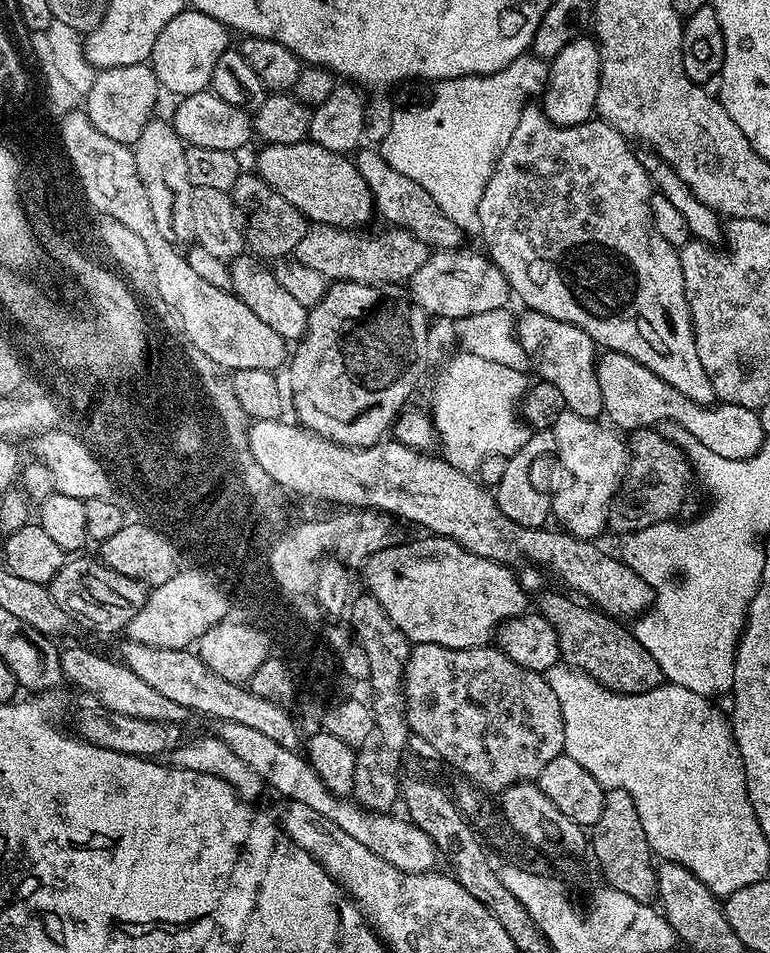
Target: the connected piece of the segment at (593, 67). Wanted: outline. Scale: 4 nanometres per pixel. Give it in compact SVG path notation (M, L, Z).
M581 34L571 40L550 62L548 85L542 93L542 107L546 118L550 118L550 122L559 128L578 126L593 119L596 112L600 85L600 48L595 39L588 37L587 40L586 37Z

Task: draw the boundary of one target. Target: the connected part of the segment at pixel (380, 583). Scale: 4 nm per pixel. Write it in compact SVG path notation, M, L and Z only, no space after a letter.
M424 534L421 537L409 544L397 542L392 548L376 552L368 557L362 569L366 592L381 604L382 610L410 641L447 648L482 648L495 637L504 621L525 615L524 588L516 581L512 573L515 571L509 565L470 554L470 550L444 536Z

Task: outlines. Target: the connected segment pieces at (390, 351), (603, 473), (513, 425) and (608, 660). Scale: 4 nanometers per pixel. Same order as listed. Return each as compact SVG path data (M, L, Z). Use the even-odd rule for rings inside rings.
M342 280L333 283L326 290L326 294L318 301L308 314L308 331L300 337L290 356L290 363L287 365L288 384L292 387L292 400L290 396L290 408L296 411L295 419L303 427L306 427L316 436L326 438L330 442L340 444L343 448L369 448L380 443L389 435L390 429L395 425L397 416L405 411L408 399L412 391L420 384L424 376L424 367L428 364L428 313L422 311L411 295L400 286L381 286L379 284L359 284Z
M566 410L550 429L556 443L554 456L560 459L568 475L568 484L562 485L556 496L554 492L551 497L552 516L563 531L580 540L592 540L603 528L609 527L608 508L614 503L630 460L627 443L619 440L611 427L600 423L599 419L582 418Z
M463 350L457 351L437 374L434 382L434 396L430 414L436 428L437 439L443 459L456 470L475 475L480 462L492 454L512 456L526 444L531 429L519 418L518 405L523 401L528 389L527 375L510 366L487 361L478 355Z
M563 591L560 592L546 593L540 600L538 611L546 618L546 622L550 622L550 626L554 626L554 634L558 634L560 658L563 663L578 672L584 672L587 676L593 676L598 683L606 686L611 692L642 694L646 690L654 690L659 684L665 683L658 662L650 658L646 646L638 642L638 638L631 630L620 625L623 623L619 619Z

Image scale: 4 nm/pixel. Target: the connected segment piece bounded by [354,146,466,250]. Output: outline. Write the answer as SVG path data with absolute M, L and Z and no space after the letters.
M361 147L355 153L354 165L358 174L366 178L366 186L370 186L377 217L381 216L382 219L388 220L384 222L393 228L404 228L432 250L456 250L463 245L460 243L466 240L465 232L450 218L446 218L446 214L442 214L438 202L434 202L434 198L430 198L430 194L426 194L426 190L422 190L422 186L418 186L414 178L406 178L401 171L392 169L389 162L383 160L382 154L375 147Z

